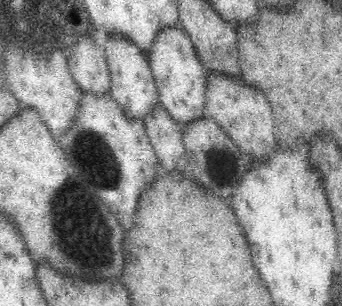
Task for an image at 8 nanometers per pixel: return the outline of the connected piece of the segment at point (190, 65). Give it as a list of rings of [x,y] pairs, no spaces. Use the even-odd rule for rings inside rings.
[[[180,26],[160,31],[148,57],[149,67],[157,85],[159,105],[182,128],[206,115],[206,72],[187,33]]]

